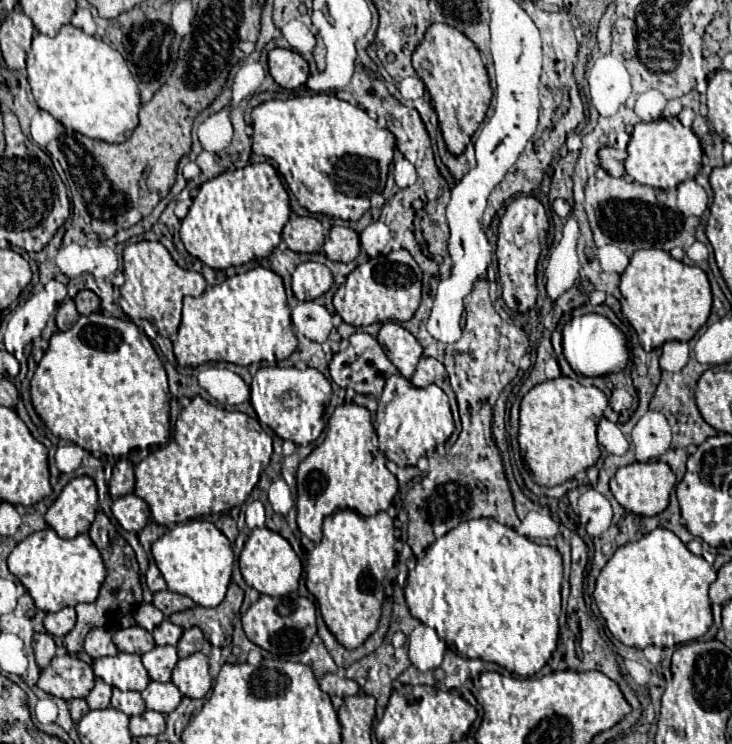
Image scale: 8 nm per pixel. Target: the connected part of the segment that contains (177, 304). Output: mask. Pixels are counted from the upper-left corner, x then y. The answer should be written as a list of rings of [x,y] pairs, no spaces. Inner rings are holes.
[[[136,242],[124,248],[124,278],[126,282],[120,288],[118,304],[126,316],[132,320],[146,318],[150,324],[158,328],[158,332],[166,338],[174,336],[180,326],[182,298],[200,296],[206,290],[206,280],[202,274],[194,270],[180,268],[170,252],[160,242]]]

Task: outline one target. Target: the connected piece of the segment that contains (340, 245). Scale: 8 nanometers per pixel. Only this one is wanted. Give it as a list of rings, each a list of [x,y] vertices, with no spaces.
[[[334,226],[324,242],[324,252],[330,260],[352,262],[360,252],[360,238],[352,228]]]

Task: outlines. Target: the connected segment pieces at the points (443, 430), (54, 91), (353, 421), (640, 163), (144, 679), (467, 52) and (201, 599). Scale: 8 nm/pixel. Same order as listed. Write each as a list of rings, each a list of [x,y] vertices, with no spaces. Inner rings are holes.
[[[402,374],[388,378],[382,396],[378,398],[376,410],[376,434],[380,450],[388,460],[398,466],[416,466],[418,458],[426,456],[428,450],[446,442],[454,432],[454,420],[448,404],[448,396],[442,388],[430,384],[428,388],[416,388]]]
[[[66,24],[54,38],[36,34],[28,52],[28,82],[34,100],[66,128],[102,142],[124,142],[138,126],[140,92],[118,50]]]
[[[352,402],[342,404],[328,420],[324,442],[312,450],[312,456],[308,456],[304,464],[300,464],[296,474],[298,528],[310,540],[320,542],[322,520],[334,510],[350,508],[362,516],[374,516],[390,508],[398,492],[398,482],[396,476],[386,468],[384,460],[378,460],[372,434],[374,428],[370,412]]]
[[[662,118],[654,122],[640,122],[634,126],[628,142],[628,158],[624,162],[626,172],[638,182],[652,188],[674,188],[686,178],[694,178],[702,162],[702,148],[698,136],[680,124],[678,118]]]
[[[120,652],[116,656],[96,658],[92,668],[98,678],[102,678],[106,684],[110,684],[118,690],[142,692],[150,682],[150,676],[148,676],[144,664],[140,662],[138,654]]]
[[[430,24],[424,40],[412,52],[412,66],[430,92],[444,142],[452,154],[462,154],[476,128],[482,124],[492,88],[482,56],[472,40],[448,24]]]
[[[188,520],[184,524],[176,524],[152,544],[152,554],[168,590],[184,594],[206,608],[214,608],[224,600],[234,568],[234,552],[230,540],[212,522]]]

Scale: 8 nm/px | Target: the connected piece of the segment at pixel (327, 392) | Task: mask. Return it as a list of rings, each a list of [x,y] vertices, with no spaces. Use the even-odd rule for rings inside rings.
[[[260,368],[254,378],[252,378],[252,384],[250,384],[250,402],[258,414],[258,420],[266,426],[270,426],[280,438],[284,440],[292,440],[294,444],[310,444],[314,442],[322,430],[324,430],[324,404],[330,402],[330,396],[332,396],[332,386],[330,382],[326,380],[326,376],[322,372],[318,372],[316,368],[304,368],[304,370],[298,370],[298,368]]]

